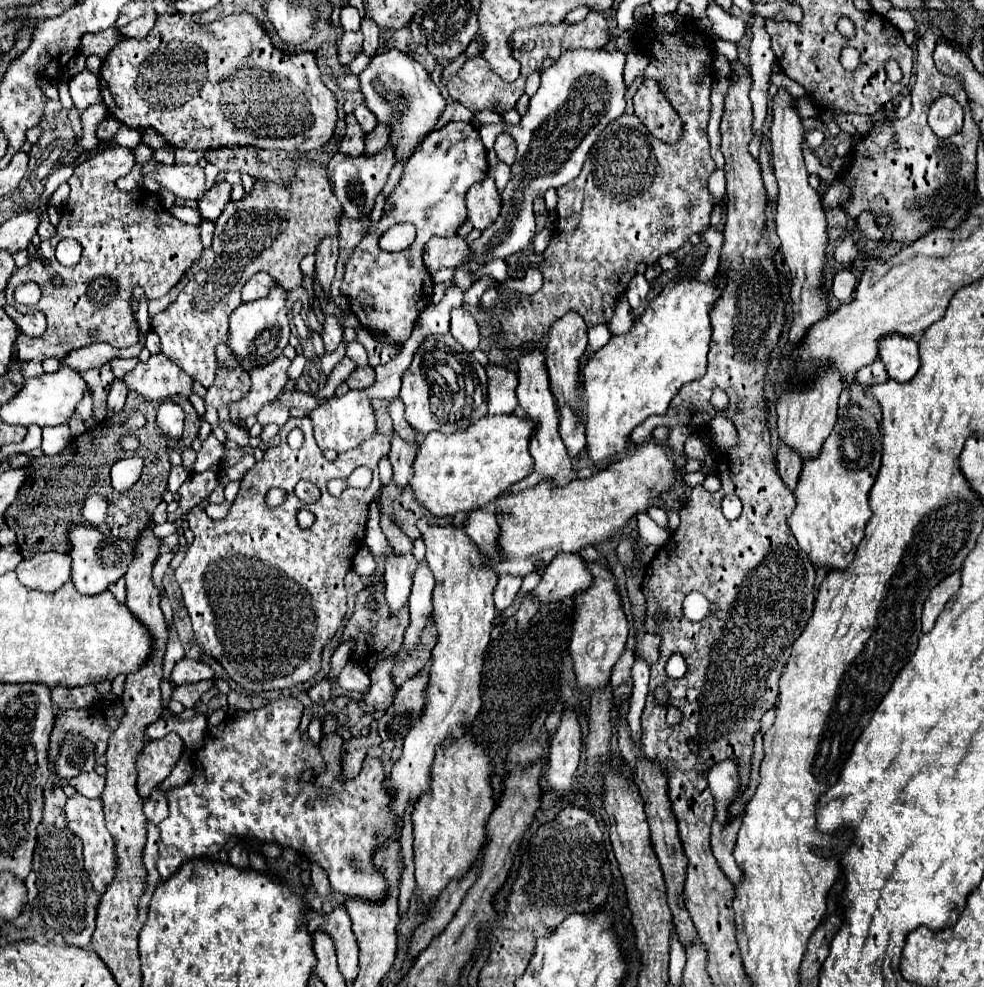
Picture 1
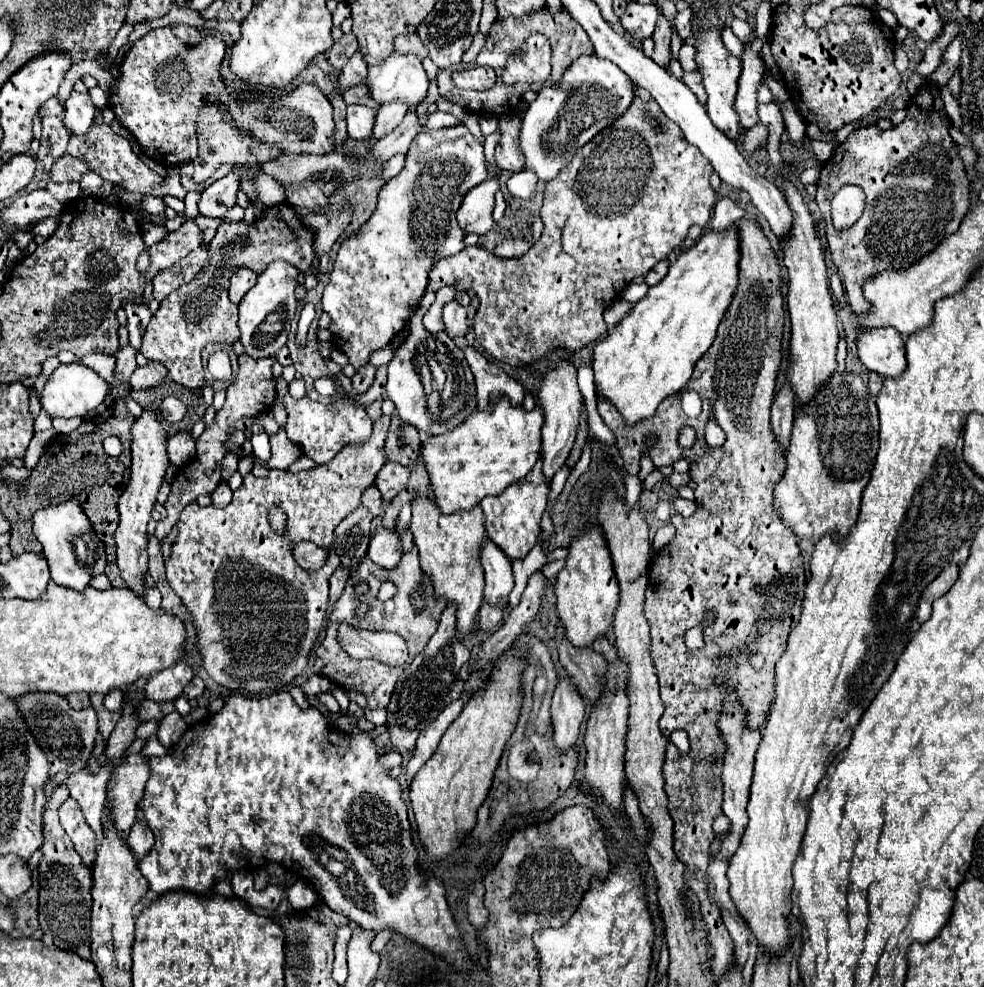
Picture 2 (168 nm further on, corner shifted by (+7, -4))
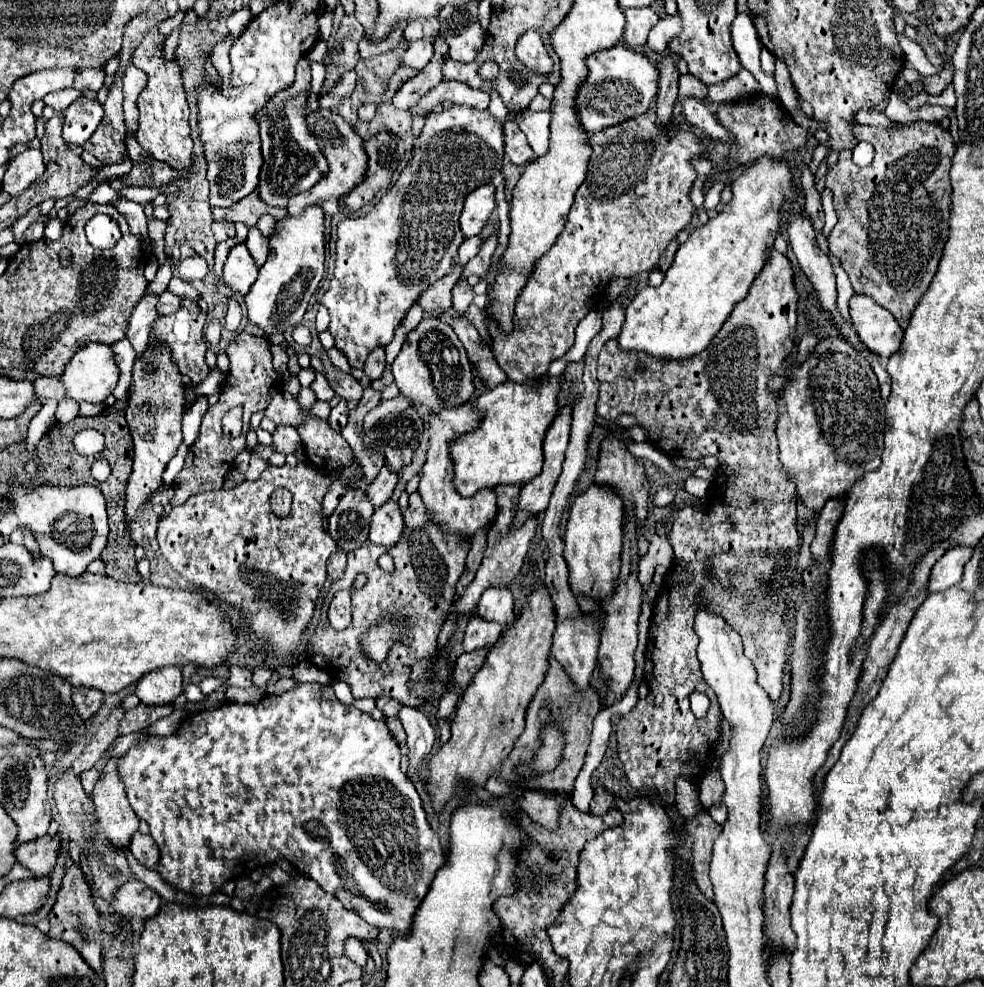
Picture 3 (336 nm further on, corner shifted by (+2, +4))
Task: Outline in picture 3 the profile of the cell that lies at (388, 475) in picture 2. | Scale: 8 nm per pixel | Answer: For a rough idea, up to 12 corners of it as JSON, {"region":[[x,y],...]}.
{"region":[[382,467],[364,487],[374,507],[390,499],[398,475]]}

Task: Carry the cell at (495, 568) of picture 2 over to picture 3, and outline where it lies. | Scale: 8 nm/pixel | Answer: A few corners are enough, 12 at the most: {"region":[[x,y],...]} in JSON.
{"region":[[508,587],[488,589],[478,617],[500,625],[514,623]]}

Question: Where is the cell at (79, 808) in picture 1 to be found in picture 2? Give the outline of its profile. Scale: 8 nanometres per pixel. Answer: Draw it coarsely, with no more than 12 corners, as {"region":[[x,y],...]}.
{"region":[[77,801],[61,803],[59,817],[83,865],[95,863],[97,841]]}

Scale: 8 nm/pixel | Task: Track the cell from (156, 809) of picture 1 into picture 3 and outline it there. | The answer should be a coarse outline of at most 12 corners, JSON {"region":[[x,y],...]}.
{"region":[[134,833],[130,851],[136,861],[156,869],[160,851],[150,835]]}

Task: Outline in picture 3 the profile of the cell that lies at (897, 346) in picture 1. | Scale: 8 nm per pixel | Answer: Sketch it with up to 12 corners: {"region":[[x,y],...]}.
{"region":[[870,295],[850,297],[850,319],[862,343],[890,357],[900,325]]}

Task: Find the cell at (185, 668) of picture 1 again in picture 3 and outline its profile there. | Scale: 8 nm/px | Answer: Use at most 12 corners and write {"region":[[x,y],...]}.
{"region":[[156,669],[138,681],[144,705],[170,705],[182,693],[182,669]]}

